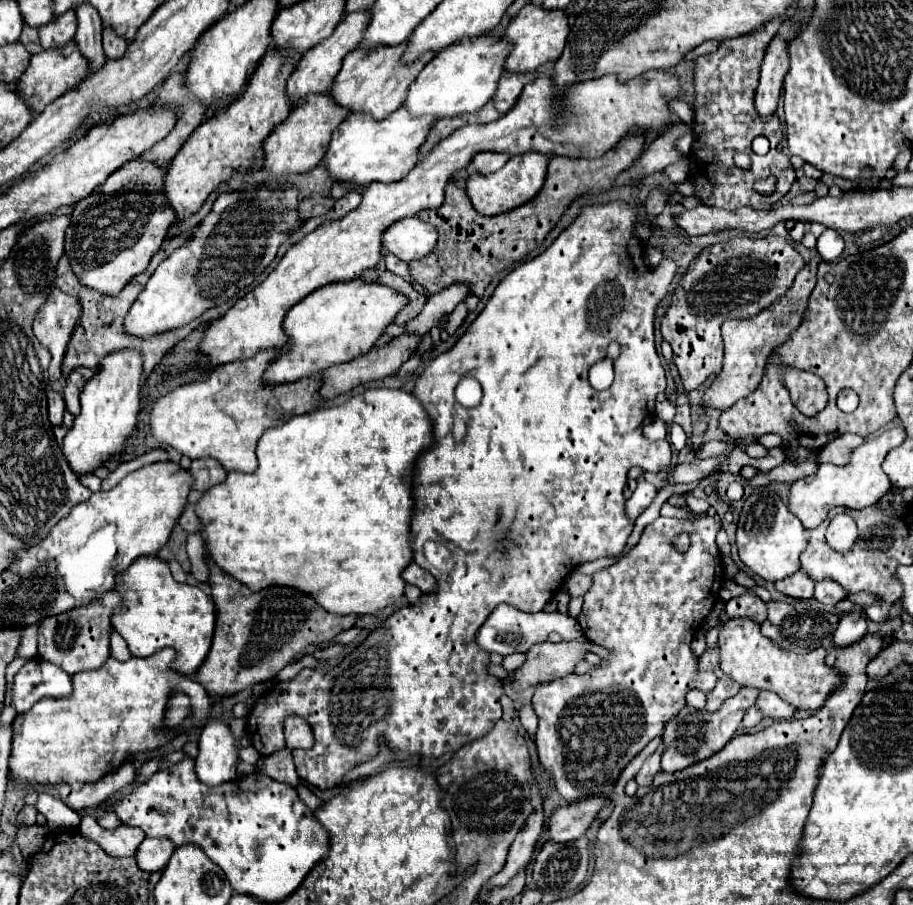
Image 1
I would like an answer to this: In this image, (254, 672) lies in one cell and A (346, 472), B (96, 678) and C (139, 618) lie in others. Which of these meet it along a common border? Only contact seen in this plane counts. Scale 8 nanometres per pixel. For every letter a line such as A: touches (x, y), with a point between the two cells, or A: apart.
A: touches (279, 585)
B: touches (204, 688)
C: touches (212, 637)

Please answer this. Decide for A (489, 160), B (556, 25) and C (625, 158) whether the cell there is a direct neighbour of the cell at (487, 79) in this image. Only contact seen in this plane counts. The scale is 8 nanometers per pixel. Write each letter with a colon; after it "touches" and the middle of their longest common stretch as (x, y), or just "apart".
A: apart
B: touches (508, 53)
C: apart

